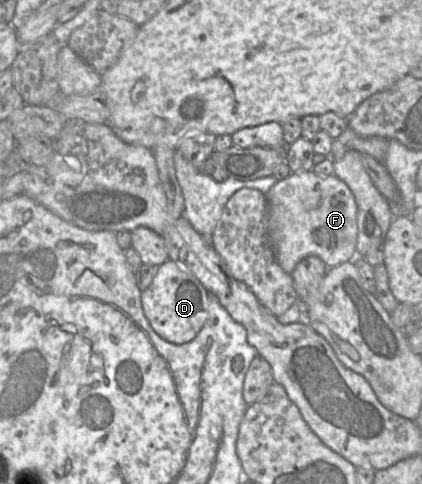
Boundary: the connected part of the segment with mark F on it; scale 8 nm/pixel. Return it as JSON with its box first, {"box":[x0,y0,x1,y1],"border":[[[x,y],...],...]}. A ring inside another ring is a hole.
{"box":[265,170,358,274],"border":[[[312,170],[294,172],[278,180],[265,196],[268,238],[286,273],[292,274],[298,262],[307,256],[317,256],[331,267],[358,256],[357,205],[349,187],[337,176],[319,176]]]}

